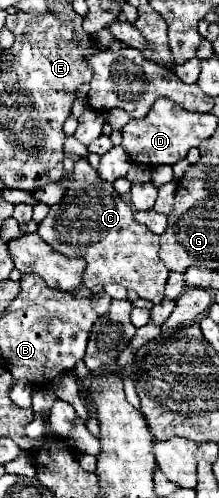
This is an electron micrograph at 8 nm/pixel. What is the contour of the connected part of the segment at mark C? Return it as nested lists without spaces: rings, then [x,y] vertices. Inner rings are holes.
[[[86,156],[78,158],[72,178],[74,182],[70,182],[62,204],[50,206],[48,216],[38,224],[42,240],[64,256],[78,256],[88,262],[84,272],[86,288],[92,290],[94,286],[116,282],[124,288],[132,288],[140,298],[160,304],[170,272],[158,256],[158,236],[134,222],[132,208],[120,198],[112,184],[100,180]]]

